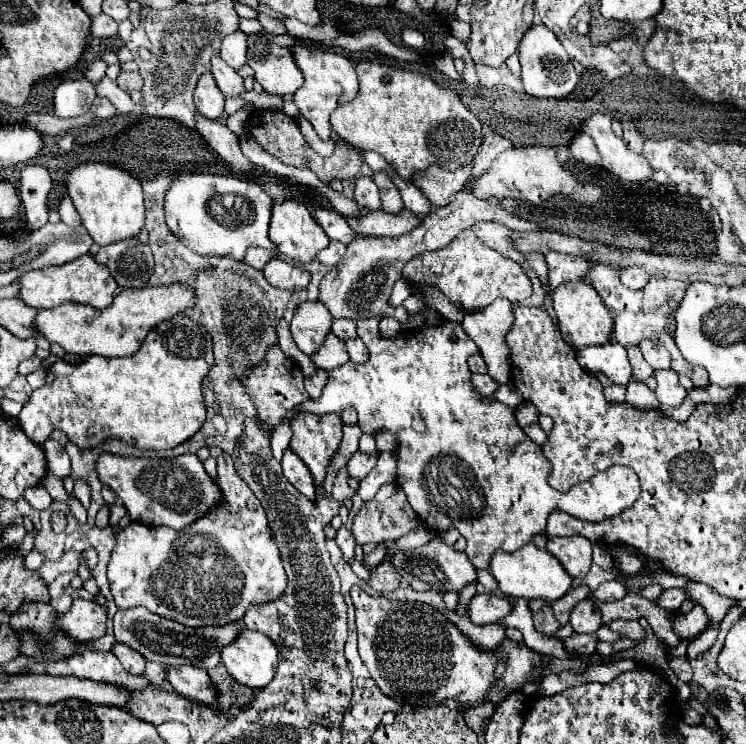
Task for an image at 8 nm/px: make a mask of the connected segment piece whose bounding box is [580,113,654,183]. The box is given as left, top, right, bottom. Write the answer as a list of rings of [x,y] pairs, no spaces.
[[[597,113],[581,123],[580,131],[596,141],[602,167],[608,169],[612,175],[632,183],[650,181],[654,173],[652,165],[646,161],[644,155],[628,149],[621,138],[614,137],[613,121],[609,115]]]

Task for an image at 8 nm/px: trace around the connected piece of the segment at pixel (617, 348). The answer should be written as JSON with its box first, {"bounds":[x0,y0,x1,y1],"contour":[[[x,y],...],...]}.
{"bounds":[576,343,632,385],"contour":[[[606,343],[600,347],[580,349],[576,357],[580,359],[580,365],[584,367],[584,371],[592,375],[602,373],[612,383],[618,383],[618,385],[628,385],[630,381],[632,371],[630,371],[628,355],[620,343]]]}

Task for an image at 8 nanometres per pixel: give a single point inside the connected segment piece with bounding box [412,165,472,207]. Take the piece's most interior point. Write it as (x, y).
(439, 186)

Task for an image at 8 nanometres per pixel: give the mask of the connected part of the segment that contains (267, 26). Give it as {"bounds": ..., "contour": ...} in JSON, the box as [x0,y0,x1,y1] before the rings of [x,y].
{"bounds":[258,13,286,35],"contour":[[[260,13],[260,15],[258,15],[258,21],[260,21],[260,25],[262,25],[262,29],[264,29],[266,33],[276,33],[276,35],[284,35],[284,33],[286,33],[284,23],[282,23],[280,19],[272,19],[272,17],[268,17],[266,13]]]}

